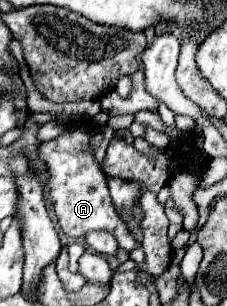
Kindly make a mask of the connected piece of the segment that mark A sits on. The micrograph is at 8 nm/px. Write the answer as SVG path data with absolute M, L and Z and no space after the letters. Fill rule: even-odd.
M76 128L76 130L64 132L58 140L40 144L40 158L44 160L50 172L50 198L52 198L62 232L74 238L84 238L92 230L110 232L122 250L132 252L138 246L126 222L123 222L122 218L116 214L110 192L108 192L106 176L100 170L100 164L94 162L90 154L90 132Z

